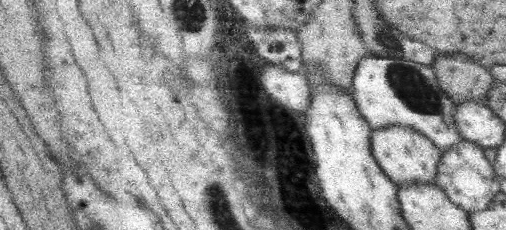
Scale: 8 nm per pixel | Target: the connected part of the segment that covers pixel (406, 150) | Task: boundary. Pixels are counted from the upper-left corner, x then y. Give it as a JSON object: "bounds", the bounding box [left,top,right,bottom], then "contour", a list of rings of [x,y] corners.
{"bounds":[373,126,443,186],"contour":[[[388,126],[373,130],[373,154],[390,179],[399,186],[407,182],[434,183],[443,151],[420,131],[410,126]]]}

